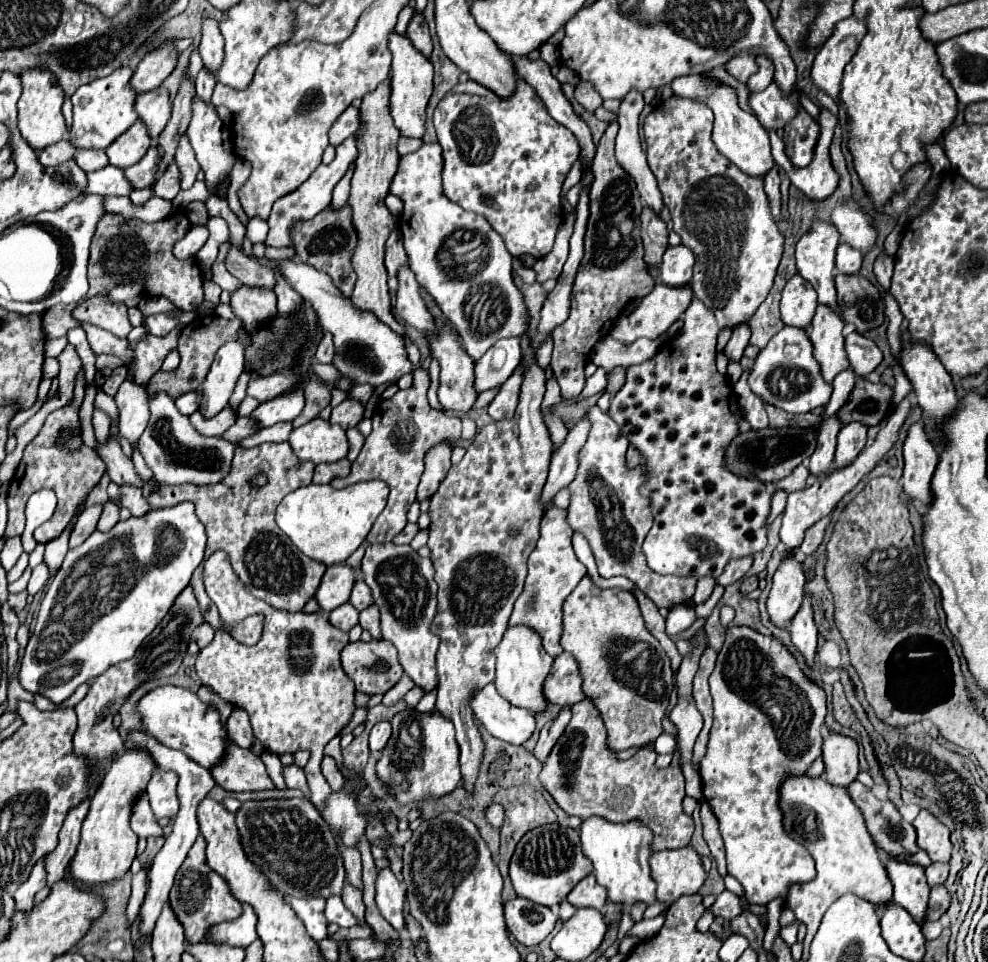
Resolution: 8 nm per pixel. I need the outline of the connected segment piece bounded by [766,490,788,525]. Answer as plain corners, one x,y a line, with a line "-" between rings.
777,490
773,495
775,496
772,497
771,510
766,519
766,525
771,524
779,514
783,513
787,503
788,494
785,491

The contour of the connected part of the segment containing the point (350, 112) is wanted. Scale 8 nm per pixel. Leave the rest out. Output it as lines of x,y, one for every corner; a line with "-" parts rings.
350,105
350,107
336,119
336,123
332,125
332,129
328,131
330,145
332,145
332,147
342,145
348,137
354,135
356,129
358,129
358,111
356,111
356,107

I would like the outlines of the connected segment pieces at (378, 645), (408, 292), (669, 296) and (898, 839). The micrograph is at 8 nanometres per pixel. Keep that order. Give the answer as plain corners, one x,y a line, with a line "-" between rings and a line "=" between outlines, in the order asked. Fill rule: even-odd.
356,641
342,649
342,667
354,681
356,691
366,695
384,695
402,677
396,647
388,641
=
404,265
398,269
398,295
396,295
396,313
410,323
412,327
420,329
422,333
434,331
434,317
430,315
426,303
420,297
420,285
412,271
=
658,283
658,285
654,287
654,291
640,301
640,307
638,307
636,311
632,311
632,313
626,315
626,317
620,317
620,319
614,323
610,335
612,335
614,339
618,339
618,341
636,341
638,337
656,339
656,337
660,337
662,333
666,333
668,327
688,309
690,301
692,301
692,291
690,291
690,287
678,287
678,289
674,289
674,287
666,287
666,285
=
854,781
850,787
848,787
848,795
852,797
852,801
856,803
856,807
862,811
862,817
864,817
864,823
866,823
866,829
874,841
874,845
882,851
886,851
888,855
894,855
898,859
904,859
904,861
910,861
910,863
916,863
916,865
922,865
922,867
928,867
932,861
928,859
928,855
918,849
916,845
916,831
910,823
906,823
902,819
902,815
898,813
898,809
894,807
894,803
890,803
888,799
882,801
878,797
874,797
874,793
862,785
860,781
-
894,809
894,811
890,811

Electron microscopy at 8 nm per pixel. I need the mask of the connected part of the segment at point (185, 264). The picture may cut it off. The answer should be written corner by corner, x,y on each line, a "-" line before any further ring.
106,213
96,223
92,237
90,259
88,259
88,297
98,293
108,293
120,283
132,283
144,279
144,289
148,295
162,295
170,299
182,311
202,311
204,293
202,277
196,259
178,261
172,255
172,245
182,239
190,229
190,221
184,213
170,215
158,223
144,223
138,219
124,219
122,215

